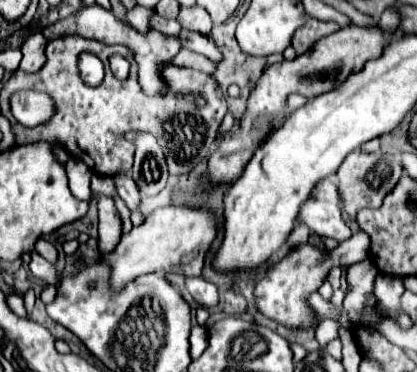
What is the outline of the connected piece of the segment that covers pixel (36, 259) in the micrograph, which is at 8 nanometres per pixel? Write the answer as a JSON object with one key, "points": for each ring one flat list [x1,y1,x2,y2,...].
{"points":[[33,252,29,268,31,268,33,276,35,276,35,278,41,278,47,286,57,286,57,284,59,284,59,278,61,278,61,276,59,276,57,268,55,268,51,262,47,262,43,256,39,256,37,252]]}

